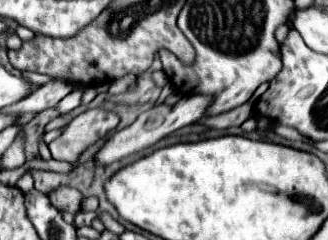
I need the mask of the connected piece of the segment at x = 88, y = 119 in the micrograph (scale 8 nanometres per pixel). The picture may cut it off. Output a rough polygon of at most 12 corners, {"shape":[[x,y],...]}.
{"shape":[[93,108],[73,118],[49,144],[55,160],[77,156],[119,124],[119,116]]}

